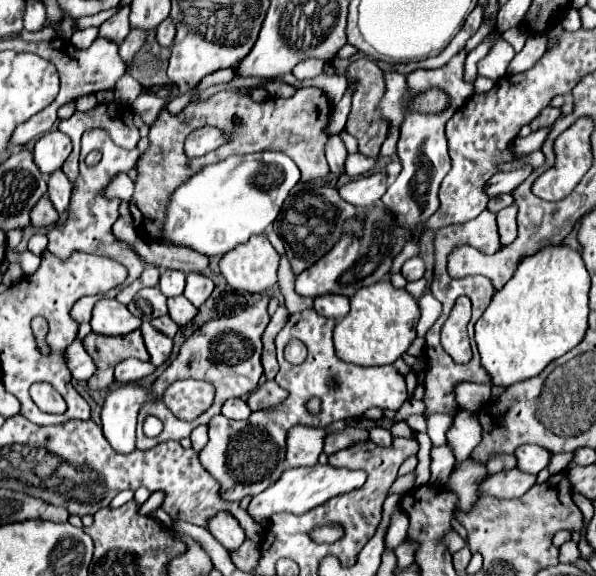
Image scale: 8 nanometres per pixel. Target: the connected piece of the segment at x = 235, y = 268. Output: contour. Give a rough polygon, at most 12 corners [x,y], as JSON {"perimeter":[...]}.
{"perimeter":[[256,235],[228,251],[220,271],[234,289],[278,283],[280,255]]}

